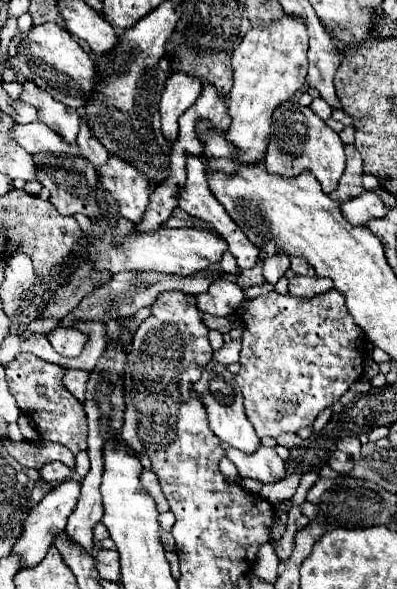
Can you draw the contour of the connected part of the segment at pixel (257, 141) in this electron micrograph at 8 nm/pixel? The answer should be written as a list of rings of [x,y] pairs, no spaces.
[[[281,17],[265,29],[251,29],[231,55],[233,87],[227,101],[231,125],[225,139],[235,147],[235,157],[207,159],[205,171],[233,175],[241,165],[261,163],[271,133],[271,115],[287,99],[291,99],[305,83],[307,75],[307,27],[297,17]]]

